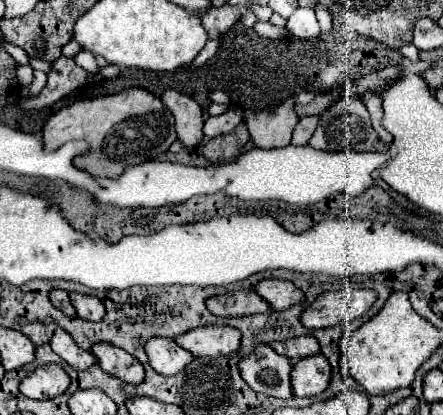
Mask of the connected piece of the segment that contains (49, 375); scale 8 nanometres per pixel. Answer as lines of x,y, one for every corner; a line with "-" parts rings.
42,365
20,381
20,393
30,399
52,399
64,393
70,385
70,377
60,365

